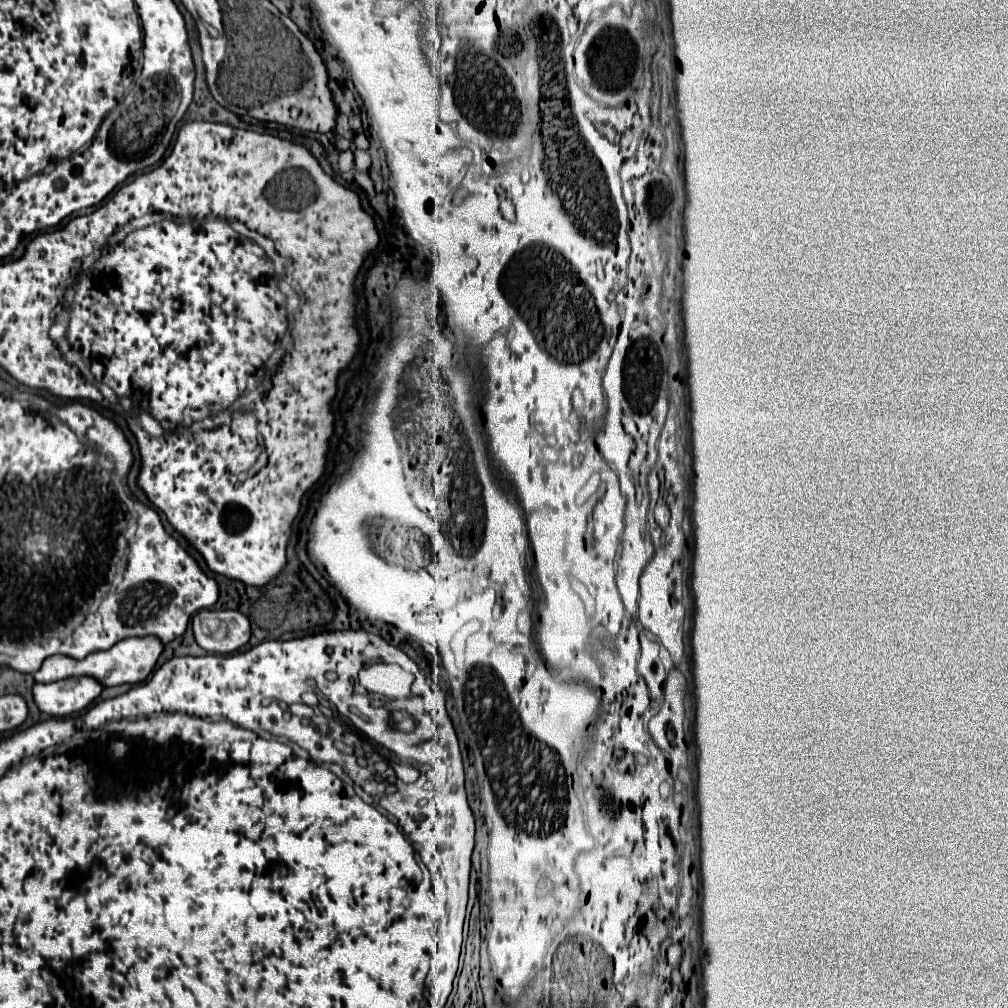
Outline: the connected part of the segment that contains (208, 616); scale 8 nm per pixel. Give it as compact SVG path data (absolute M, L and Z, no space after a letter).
M201 610L193 616L197 644L213 654L231 654L251 636L249 620L237 610Z

